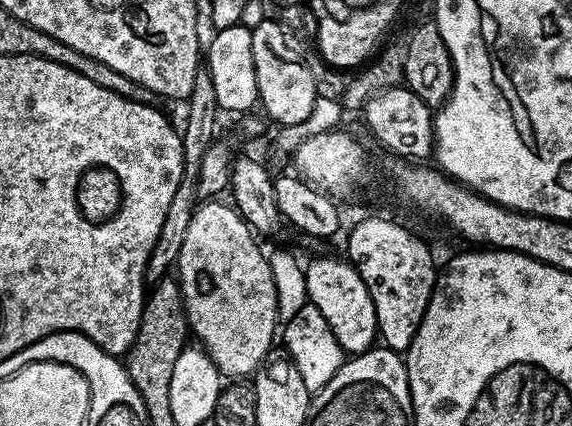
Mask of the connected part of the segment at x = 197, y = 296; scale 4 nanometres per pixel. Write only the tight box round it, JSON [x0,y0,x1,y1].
[177,199,280,378]

